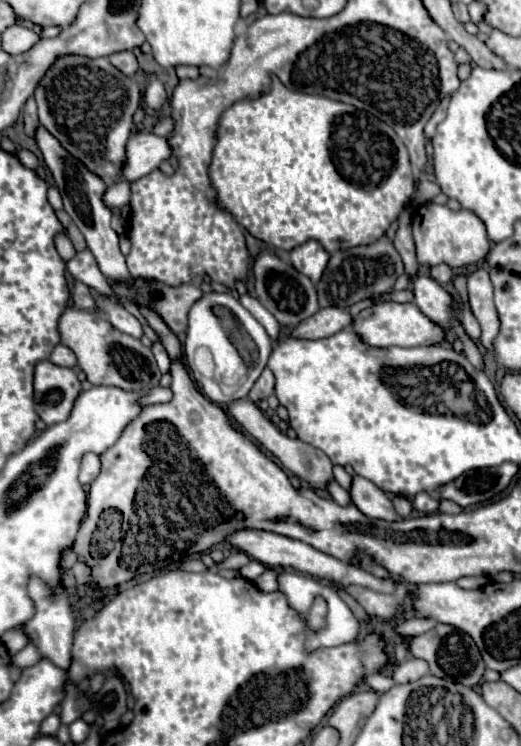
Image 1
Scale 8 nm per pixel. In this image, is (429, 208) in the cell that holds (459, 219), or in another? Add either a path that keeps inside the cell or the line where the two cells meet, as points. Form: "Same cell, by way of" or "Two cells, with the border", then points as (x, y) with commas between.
Same cell, by way of (444, 219)

